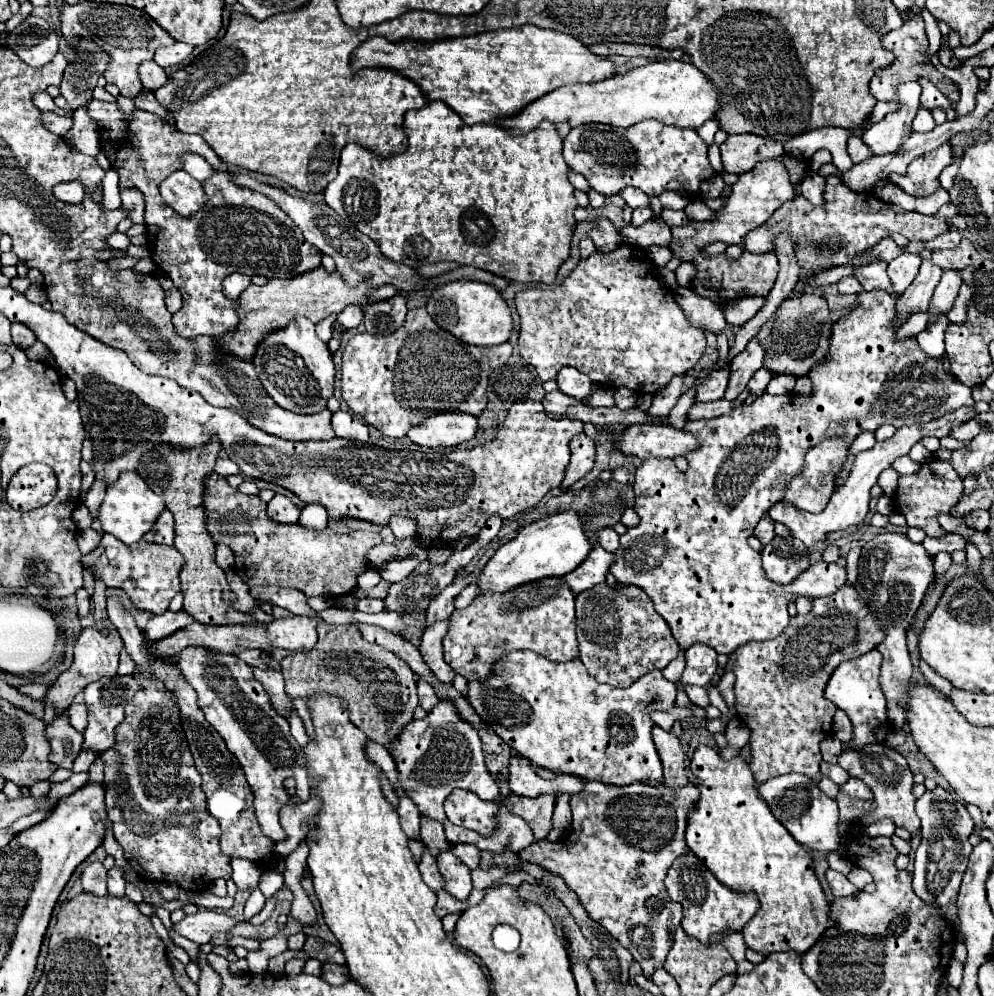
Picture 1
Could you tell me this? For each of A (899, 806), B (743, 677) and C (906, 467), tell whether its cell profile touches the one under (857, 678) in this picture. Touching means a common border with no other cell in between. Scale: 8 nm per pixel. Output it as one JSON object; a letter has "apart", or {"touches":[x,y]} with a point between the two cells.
{"A":{"touches":[864,745]},"B":{"touches":[833,672]},"C":"apart"}

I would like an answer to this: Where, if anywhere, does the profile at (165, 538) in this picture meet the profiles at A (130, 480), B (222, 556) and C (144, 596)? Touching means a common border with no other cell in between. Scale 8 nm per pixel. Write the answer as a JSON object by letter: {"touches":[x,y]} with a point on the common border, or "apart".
{"A":{"touches":[155,523]},"B":"apart","C":{"touches":[156,543]}}

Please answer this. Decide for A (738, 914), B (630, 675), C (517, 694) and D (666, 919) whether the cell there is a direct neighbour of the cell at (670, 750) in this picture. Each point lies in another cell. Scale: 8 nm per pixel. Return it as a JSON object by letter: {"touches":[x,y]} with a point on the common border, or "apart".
{"A":"apart","B":"apart","C":{"touches":[658,753]},"D":{"touches":[674,787]}}

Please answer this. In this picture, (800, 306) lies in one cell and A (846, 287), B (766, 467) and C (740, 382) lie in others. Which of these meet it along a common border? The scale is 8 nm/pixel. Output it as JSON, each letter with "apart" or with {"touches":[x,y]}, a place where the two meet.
{"A":"apart","B":{"touches":[823,358]},"C":{"touches":[764,349]}}

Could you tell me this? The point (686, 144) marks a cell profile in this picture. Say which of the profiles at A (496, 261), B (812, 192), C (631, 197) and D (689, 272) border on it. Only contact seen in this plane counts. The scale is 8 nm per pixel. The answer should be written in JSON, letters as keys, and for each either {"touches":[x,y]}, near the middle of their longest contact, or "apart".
{"A":{"touches":[563,156]},"B":"apart","C":{"touches":[636,188]},"D":"apart"}

